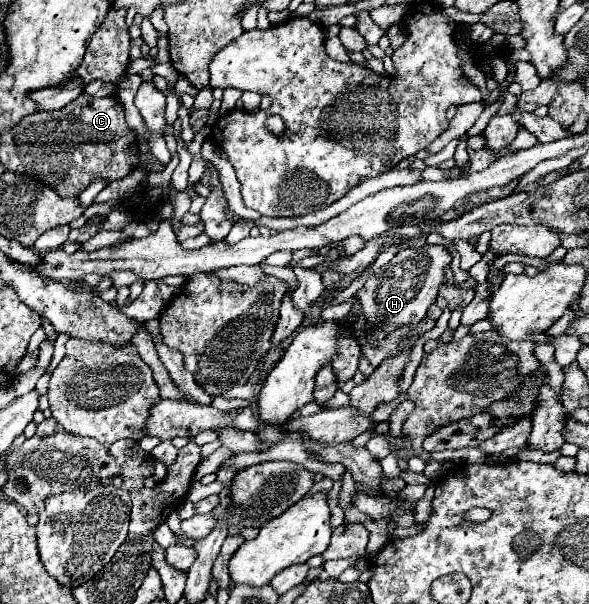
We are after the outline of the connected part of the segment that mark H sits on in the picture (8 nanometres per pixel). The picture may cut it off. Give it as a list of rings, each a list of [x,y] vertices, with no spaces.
[[[426,246],[426,248],[406,248],[400,250],[386,266],[378,268],[366,284],[350,298],[362,304],[364,316],[372,326],[368,332],[368,346],[376,346],[390,332],[406,324],[418,324],[426,318],[428,308],[434,304],[440,284],[444,282],[444,266],[448,266],[452,254],[444,246]]]

